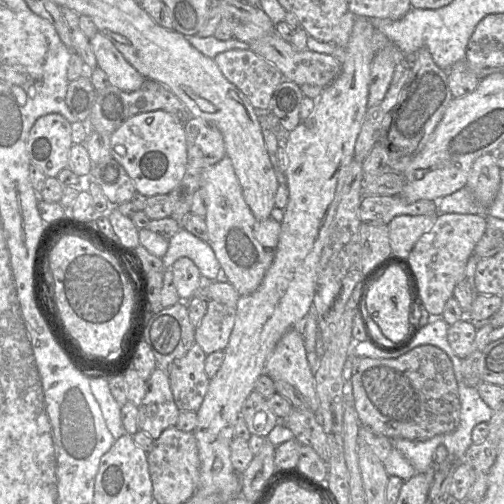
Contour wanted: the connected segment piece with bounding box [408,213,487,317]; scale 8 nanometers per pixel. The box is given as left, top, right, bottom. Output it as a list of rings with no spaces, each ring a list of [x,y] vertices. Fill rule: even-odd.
[[[439,213],[431,229],[411,250],[408,261],[418,279],[421,302],[433,317],[441,317],[455,286],[465,278],[465,269],[475,245],[487,228],[484,215]]]

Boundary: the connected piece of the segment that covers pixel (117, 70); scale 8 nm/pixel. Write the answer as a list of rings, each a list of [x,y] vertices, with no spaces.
[[[97,32],[89,41],[97,65],[106,73],[111,85],[126,92],[142,86],[146,78],[124,58],[109,38]]]

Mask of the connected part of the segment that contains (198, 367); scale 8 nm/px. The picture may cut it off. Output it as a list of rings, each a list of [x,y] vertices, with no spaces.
[[[195,342],[189,351],[169,366],[170,388],[180,411],[200,408],[210,379],[205,372],[206,353]]]

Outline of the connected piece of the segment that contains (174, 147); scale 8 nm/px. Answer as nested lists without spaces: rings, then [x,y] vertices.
[[[163,110],[136,114],[111,134],[110,153],[125,169],[137,192],[146,197],[169,194],[186,172],[187,146],[183,123]]]

